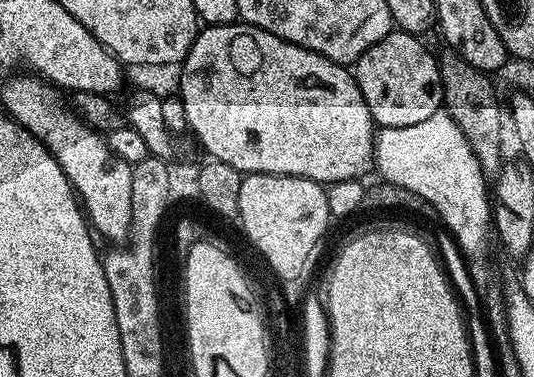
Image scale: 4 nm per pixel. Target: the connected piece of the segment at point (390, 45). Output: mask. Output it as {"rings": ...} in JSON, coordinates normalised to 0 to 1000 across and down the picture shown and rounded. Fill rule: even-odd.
{"rings":[[[738,77],[661,170],[663,212],[710,340],[787,332],[830,292],[822,159],[790,111],[781,93]]]}

